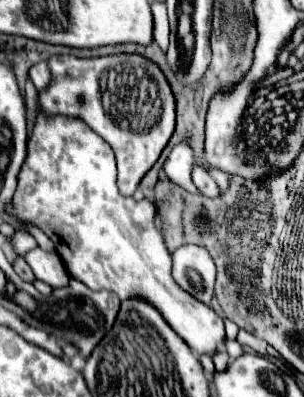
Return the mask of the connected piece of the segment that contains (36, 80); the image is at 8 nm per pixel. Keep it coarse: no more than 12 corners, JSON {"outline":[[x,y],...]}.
{"outline":[[46,62],[30,68],[30,80],[38,92],[50,84]]}

